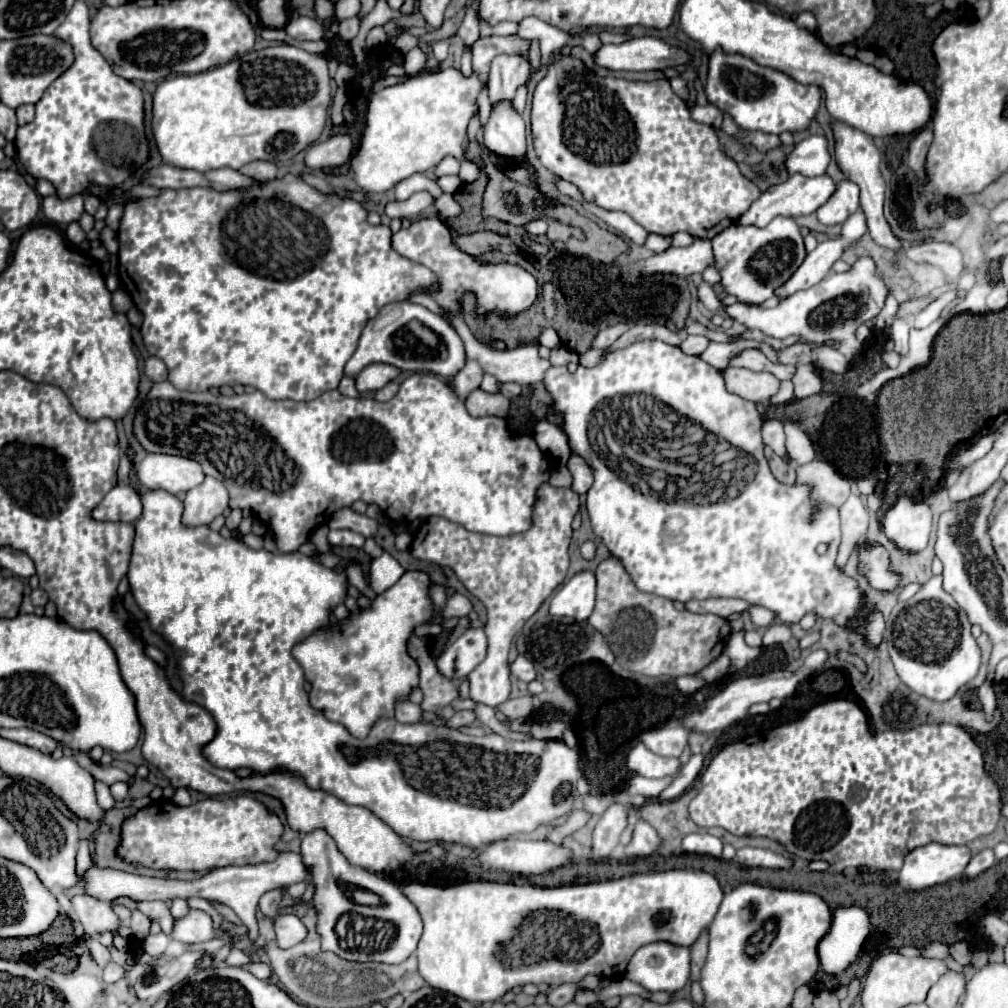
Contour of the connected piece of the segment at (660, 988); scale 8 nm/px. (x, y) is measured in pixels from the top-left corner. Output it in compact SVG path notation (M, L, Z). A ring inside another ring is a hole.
M668 942L646 944L632 956L624 976L650 992L678 992L690 978L690 950Z

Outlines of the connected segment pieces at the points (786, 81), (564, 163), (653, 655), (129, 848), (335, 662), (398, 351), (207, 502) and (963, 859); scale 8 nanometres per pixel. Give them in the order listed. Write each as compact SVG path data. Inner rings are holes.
M716 50L710 58L708 82L704 92L708 104L714 104L722 112L728 112L740 128L760 130L768 134L794 134L808 130L822 102L820 86L800 84L780 70L760 66L740 54L728 56L722 50Z
M558 54L554 58L554 62L548 64L546 76L538 82L538 86L534 90L534 98L532 98L532 138L534 138L536 156L540 158L540 162L548 170L552 170L556 176L560 176L562 180L578 186L578 190L582 192L584 200L588 200L588 202L596 204L598 208L604 208L604 210L626 212L642 228L646 228L648 232L654 232L654 234L674 236L676 232L688 232L694 238L708 238L710 240L720 230L724 230L730 224L734 224L750 208L750 204L754 202L754 182L750 182L746 176L742 176L738 164L722 150L716 130L712 126L708 126L708 124L700 124L700 122L694 122L690 118L688 106L672 92L672 88L670 88L666 78L652 80L652 82L634 82L634 80L624 80L624 78L614 78L614 76L602 78L602 76L592 74L584 66L582 60Z
M608 558L596 568L596 606L588 624L604 634L616 662L624 670L644 676L676 678L696 674L716 660L730 638L730 626L724 618L680 612L670 600L640 592L616 558Z
M250 796L226 800L206 798L198 804L178 808L166 802L154 802L140 810L122 826L122 844L118 854L124 860L158 870L212 870L234 864L270 862L274 844L282 838L284 824L262 802Z
M406 572L390 590L376 596L368 610L350 616L340 628L316 632L294 648L294 658L304 668L306 680L312 684L310 704L326 714L328 720L342 724L356 738L366 738L368 730L380 716L392 716L392 706L400 698L408 698L418 686L418 666L406 652L406 640L414 626L424 624L432 616L432 600L428 594L430 578L424 572Z
M394 302L386 304L378 316L366 324L358 348L344 372L346 376L358 376L358 372L372 362L392 364L408 372L430 372L442 378L452 378L464 368L466 352L458 332L442 316L412 302Z
M204 478L204 482L186 492L184 498L184 524L202 526L210 524L228 508L228 490L216 478Z
M920 846L906 854L898 876L898 886L908 894L916 894L920 890L946 884L960 876L968 862L970 850L966 846Z

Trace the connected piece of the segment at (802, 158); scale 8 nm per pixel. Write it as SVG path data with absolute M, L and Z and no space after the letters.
M814 134L804 138L796 148L788 154L786 168L790 174L804 174L804 176L820 176L826 172L830 164L828 152L828 138L822 134Z

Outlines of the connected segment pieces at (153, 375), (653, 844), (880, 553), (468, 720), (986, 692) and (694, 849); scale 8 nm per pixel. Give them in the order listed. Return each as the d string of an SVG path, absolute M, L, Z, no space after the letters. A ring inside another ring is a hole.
M150 356L146 362L144 362L144 374L152 380L152 382L162 382L166 380L168 376L168 370L164 366L164 362L156 356Z
M638 820L634 824L634 832L632 832L632 842L626 846L626 856L650 856L652 852L658 850L660 838L656 834L656 830L646 822L646 820Z
M862 546L858 570L868 576L870 586L876 590L894 590L900 582L900 576L888 572L888 554L882 546Z
M460 710L452 718L446 720L446 726L448 728L462 728L462 726L470 726L474 720L476 720L476 716L472 710Z
M989 681L984 682L977 689L977 695L982 704L982 708L986 713L987 720L992 720L994 710L997 706L997 700L993 689L993 684Z
M686 834L682 840L682 850L692 854L708 854L720 858L722 840L712 834Z

